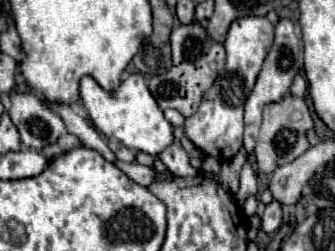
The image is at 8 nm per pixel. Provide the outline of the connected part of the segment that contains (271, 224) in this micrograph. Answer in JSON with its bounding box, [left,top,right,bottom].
[263,200,281,234]

